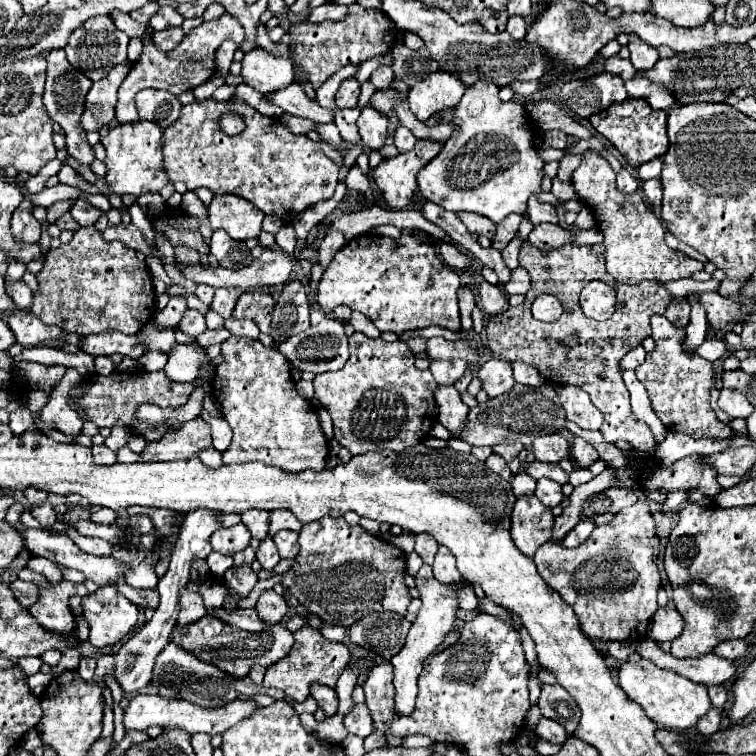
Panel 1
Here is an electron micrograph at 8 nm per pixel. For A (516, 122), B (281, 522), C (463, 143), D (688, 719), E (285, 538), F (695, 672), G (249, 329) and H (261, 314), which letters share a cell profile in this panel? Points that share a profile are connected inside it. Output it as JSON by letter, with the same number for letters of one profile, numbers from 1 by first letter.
{"A":1,"B":2,"C":1,"D":3,"E":4,"F":5,"G":6,"H":7}

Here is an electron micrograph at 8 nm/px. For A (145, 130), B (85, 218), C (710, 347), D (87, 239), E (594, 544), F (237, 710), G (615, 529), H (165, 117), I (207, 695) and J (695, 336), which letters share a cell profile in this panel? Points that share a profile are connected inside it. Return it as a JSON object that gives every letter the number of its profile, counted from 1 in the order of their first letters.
{"A":1,"B":2,"C":3,"D":4,"E":5,"F":6,"G":5,"H":7,"I":8,"J":9}

